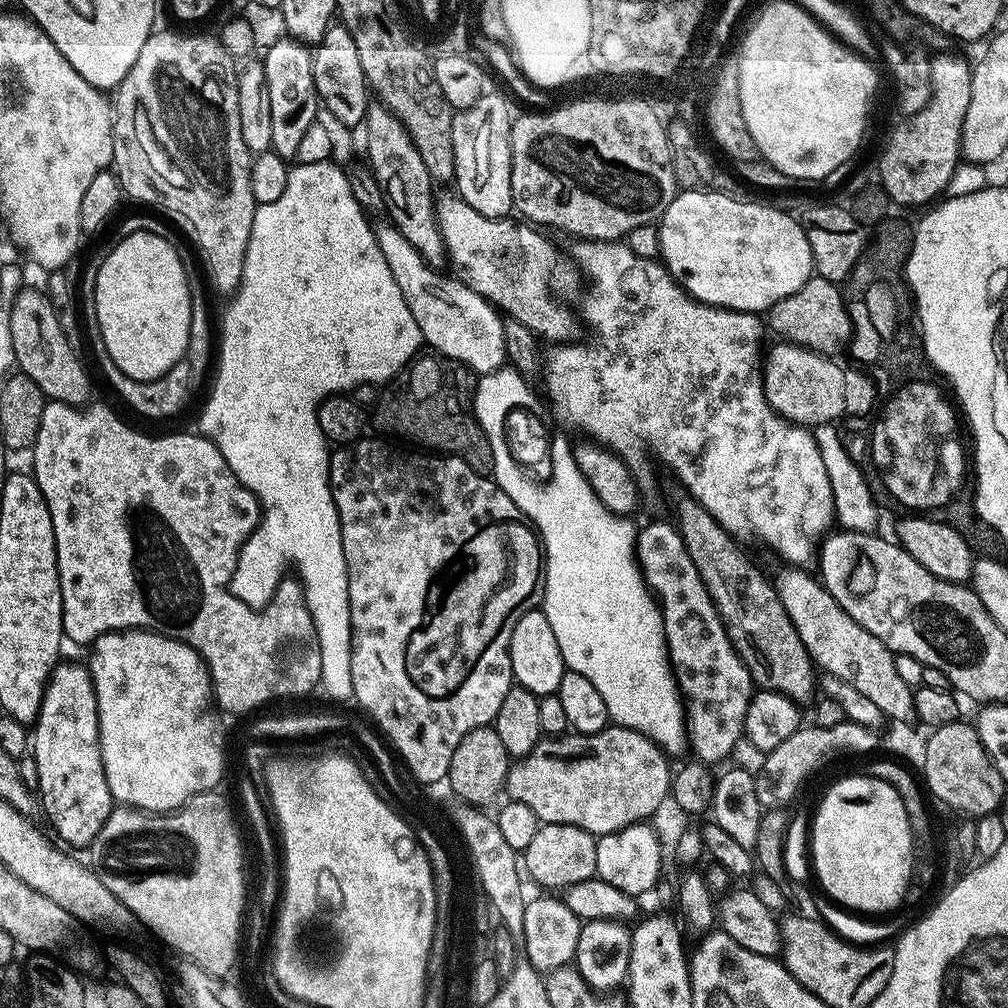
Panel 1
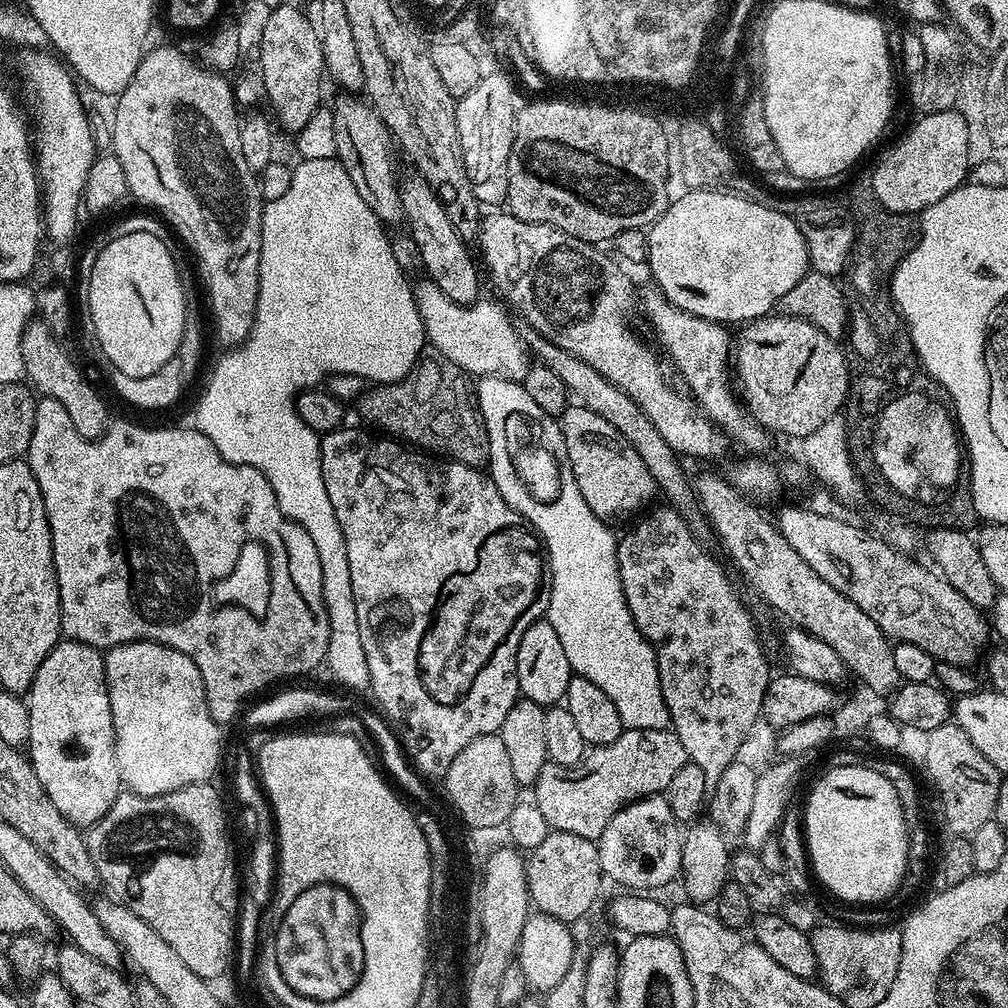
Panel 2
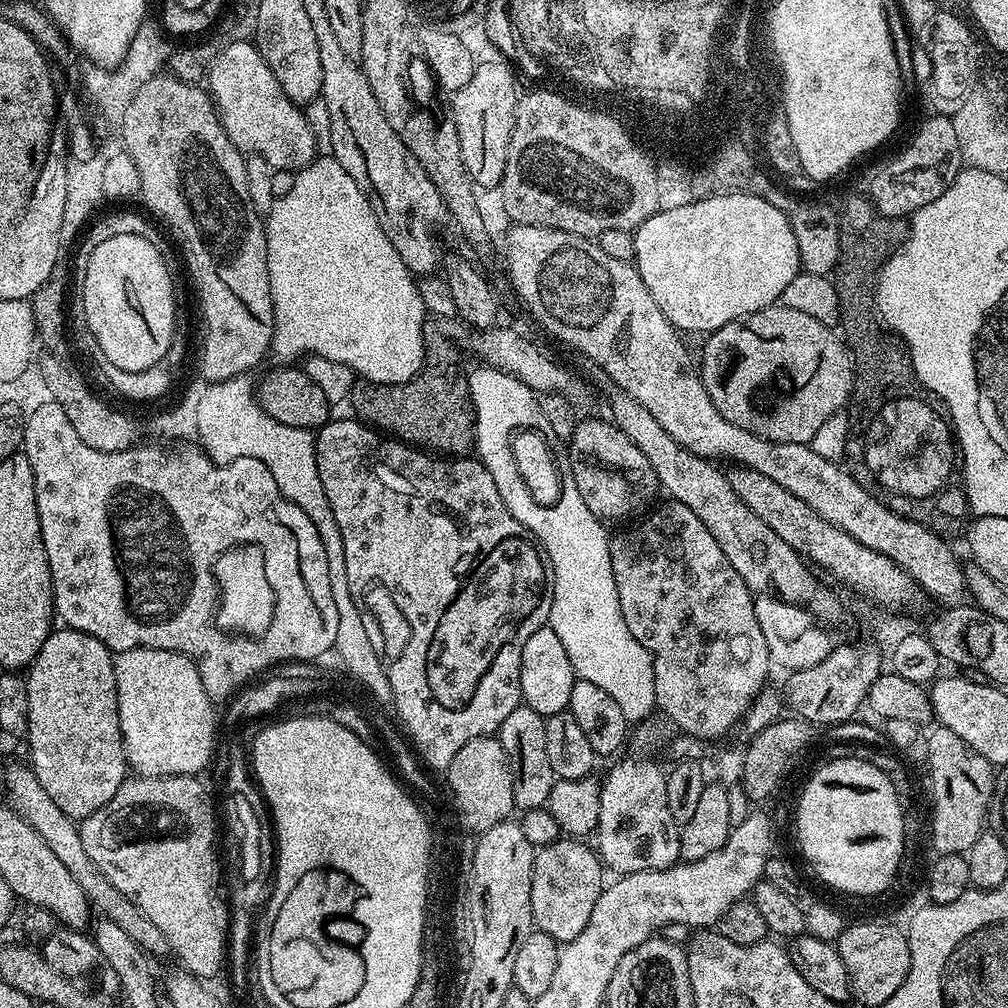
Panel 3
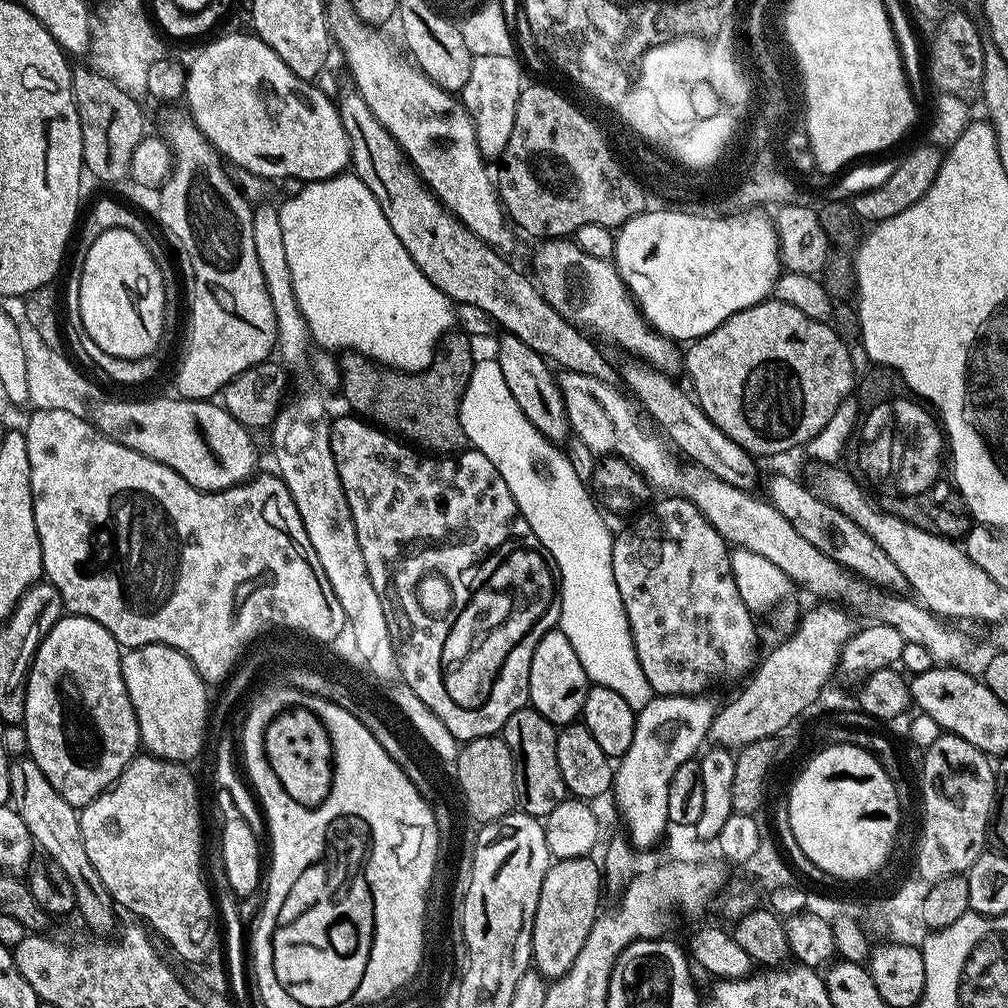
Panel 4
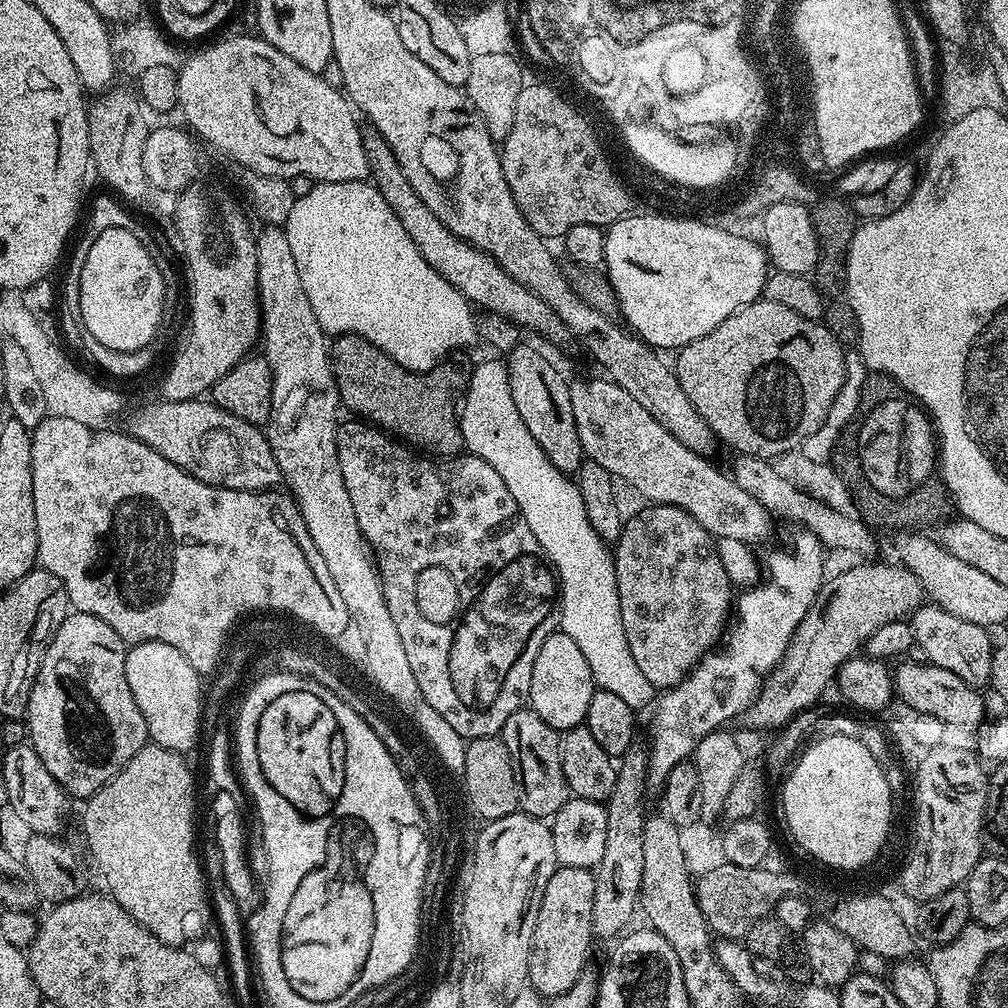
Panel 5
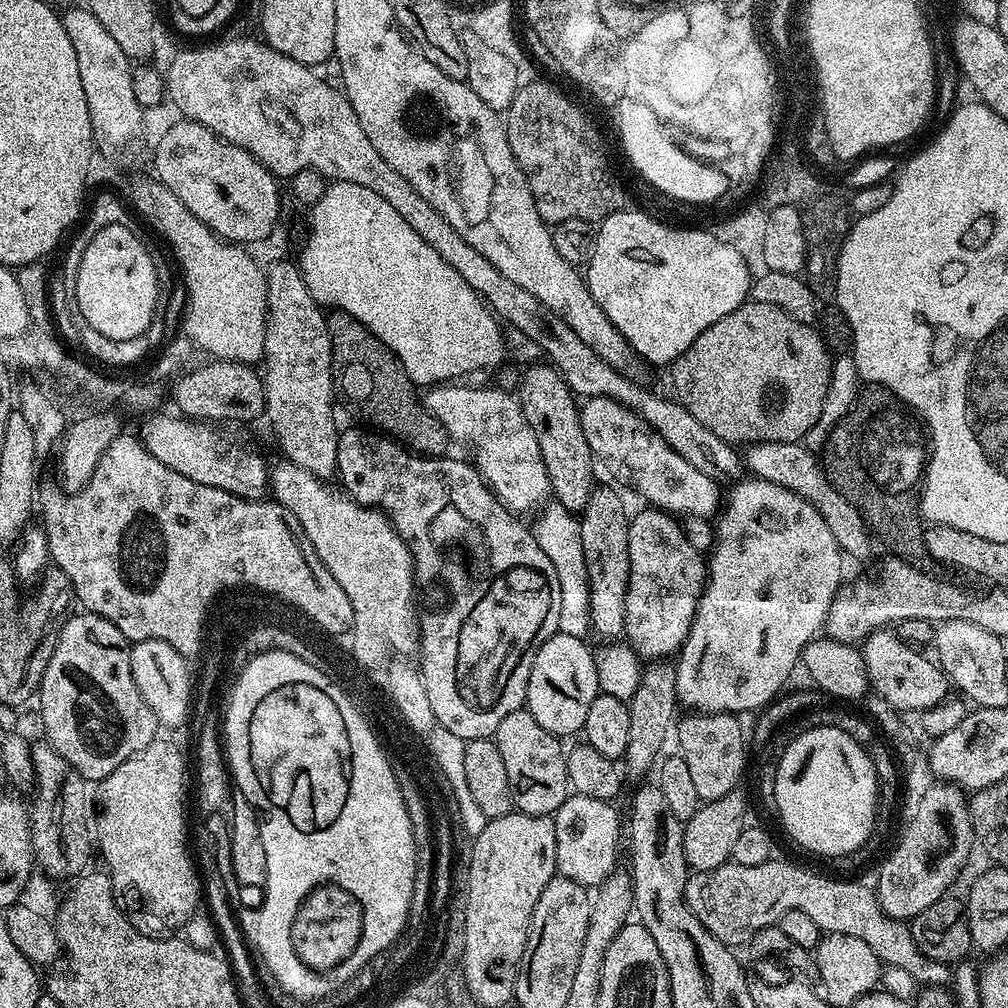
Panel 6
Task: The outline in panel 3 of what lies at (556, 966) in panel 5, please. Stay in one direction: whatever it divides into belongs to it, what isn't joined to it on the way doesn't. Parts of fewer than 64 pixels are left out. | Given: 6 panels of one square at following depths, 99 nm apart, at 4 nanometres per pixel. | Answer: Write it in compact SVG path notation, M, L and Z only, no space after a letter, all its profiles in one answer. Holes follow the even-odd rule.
M561 838L543 845L535 853L530 886L532 918L535 927L560 946L570 943L582 934L582 930L586 930L586 922L590 922L590 914L594 911L594 902L598 902L606 887L605 865L599 855L589 848L579 839Z

